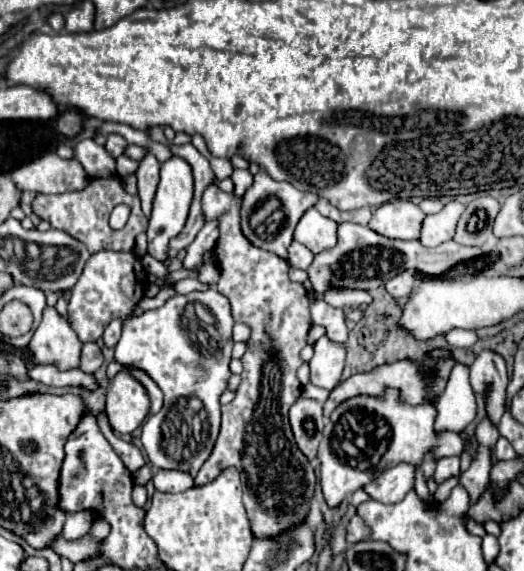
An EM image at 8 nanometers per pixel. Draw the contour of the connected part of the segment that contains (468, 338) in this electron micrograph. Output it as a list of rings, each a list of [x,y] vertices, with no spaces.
[[[453,328],[445,334],[445,340],[449,342],[449,346],[453,348],[469,348],[473,346],[479,338],[473,330],[465,330],[465,328]]]

